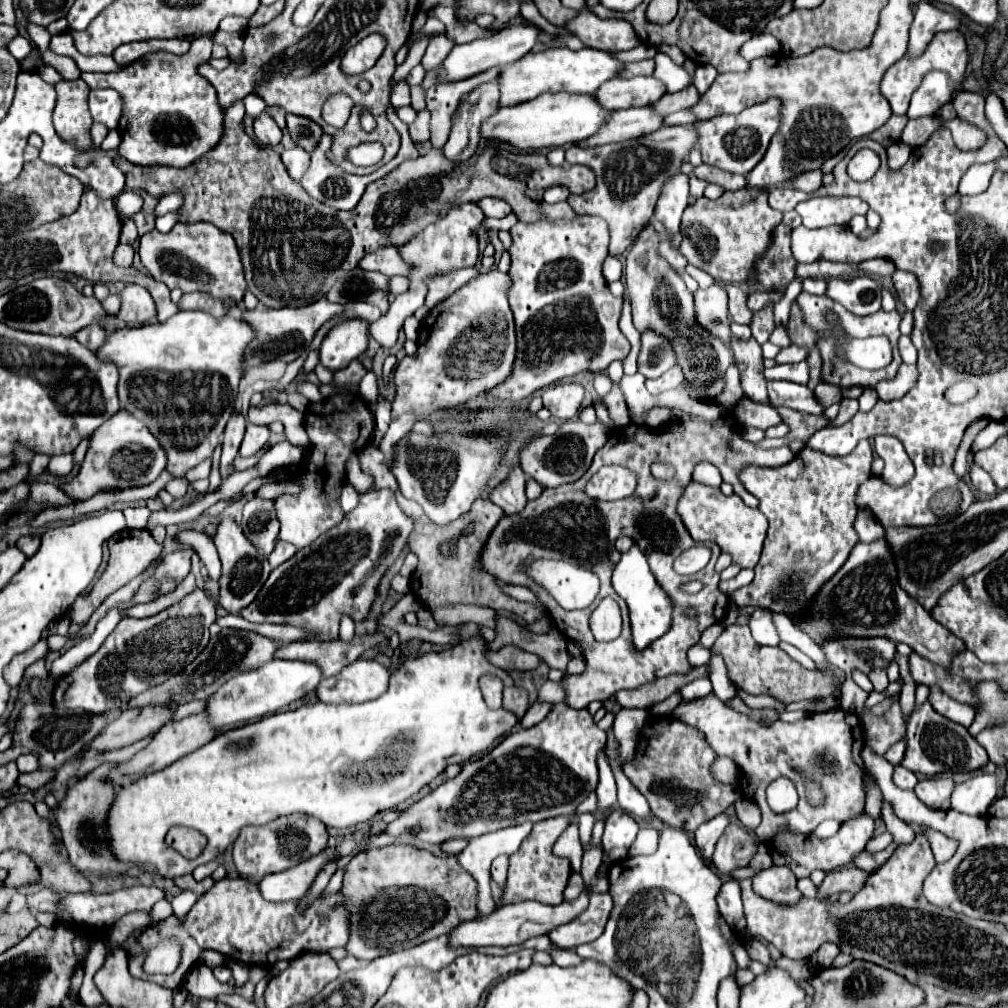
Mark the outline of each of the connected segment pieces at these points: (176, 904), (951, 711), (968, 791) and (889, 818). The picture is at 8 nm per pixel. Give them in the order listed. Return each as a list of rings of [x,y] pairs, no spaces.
[[[178,893],[172,901],[172,907],[174,907],[174,915],[178,919],[184,919],[188,915],[188,911],[192,909],[192,905],[196,903],[196,895],[190,895],[190,893]]]
[[[930,687],[930,705],[940,713],[944,715],[946,719],[954,721],[954,723],[960,723],[964,727],[970,727],[970,723],[974,721],[974,709],[970,705],[964,705],[964,703],[958,703],[954,701],[952,697],[948,697],[940,687]]]
[[[976,773],[956,785],[950,795],[950,809],[966,815],[986,815],[996,797],[996,775]]]
[[[884,799],[881,819],[884,819],[886,829],[894,835],[894,843],[896,843],[896,845],[906,845],[906,843],[912,843],[912,839],[916,837],[914,829],[912,829],[910,825],[902,823],[902,821],[895,816],[891,805]]]

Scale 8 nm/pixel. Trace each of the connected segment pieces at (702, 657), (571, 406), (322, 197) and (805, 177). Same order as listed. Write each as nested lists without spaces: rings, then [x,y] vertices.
[[[700,645],[690,647],[690,651],[688,651],[688,663],[690,663],[692,667],[704,665],[706,659],[710,659],[710,651],[708,651],[708,649],[702,649]]]
[[[558,383],[544,391],[544,407],[558,419],[576,415],[584,399],[584,387],[578,383]]]
[[[388,107],[388,119],[390,119],[390,123],[396,127],[396,131],[398,131],[400,137],[402,137],[400,151],[398,151],[398,155],[396,155],[390,163],[386,163],[386,165],[380,167],[378,171],[374,171],[374,173],[370,173],[370,175],[364,175],[364,177],[356,177],[356,175],[352,175],[352,173],[346,173],[344,169],[336,167],[336,165],[330,163],[330,161],[326,161],[326,157],[324,157],[324,135],[322,135],[322,141],[320,141],[318,147],[312,151],[312,163],[310,163],[310,169],[308,169],[308,173],[302,177],[302,183],[300,183],[300,185],[302,185],[302,187],[304,187],[304,189],[306,189],[316,201],[322,201],[322,203],[328,205],[328,207],[342,209],[342,211],[354,209],[356,203],[360,201],[364,189],[366,189],[372,181],[382,179],[384,175],[388,175],[388,173],[390,173],[394,167],[398,167],[400,163],[418,157],[418,151],[416,151],[416,147],[414,147],[414,143],[412,143],[412,139],[410,139],[410,135],[408,135],[408,127],[406,127],[406,125],[394,115],[394,107]]]
[[[816,169],[816,171],[802,173],[802,175],[798,175],[796,179],[792,179],[790,185],[792,185],[794,189],[802,189],[802,191],[806,191],[806,193],[814,193],[816,189],[822,187],[822,171]]]

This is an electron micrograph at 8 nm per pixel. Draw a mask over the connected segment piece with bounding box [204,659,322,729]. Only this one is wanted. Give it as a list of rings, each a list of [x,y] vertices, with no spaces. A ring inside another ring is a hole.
[[[272,659],[270,663],[266,663],[264,667],[260,667],[258,671],[248,671],[248,673],[240,673],[234,675],[232,679],[228,679],[216,693],[212,693],[206,699],[206,707],[204,713],[208,715],[208,723],[216,729],[228,729],[232,725],[242,725],[248,721],[258,721],[264,715],[272,715],[276,711],[280,711],[282,707],[302,699],[306,693],[312,693],[318,683],[322,679],[322,671],[314,665],[314,663],[306,663],[306,661],[286,661],[286,659]]]

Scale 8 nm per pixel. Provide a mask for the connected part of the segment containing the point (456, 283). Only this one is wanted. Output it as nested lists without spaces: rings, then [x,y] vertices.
[[[468,267],[468,269],[460,269],[460,271],[452,271],[452,273],[428,279],[426,307],[434,307],[434,305],[442,303],[442,299],[448,299],[466,281],[472,281],[474,277],[478,277],[478,273],[480,273],[478,267]]]

